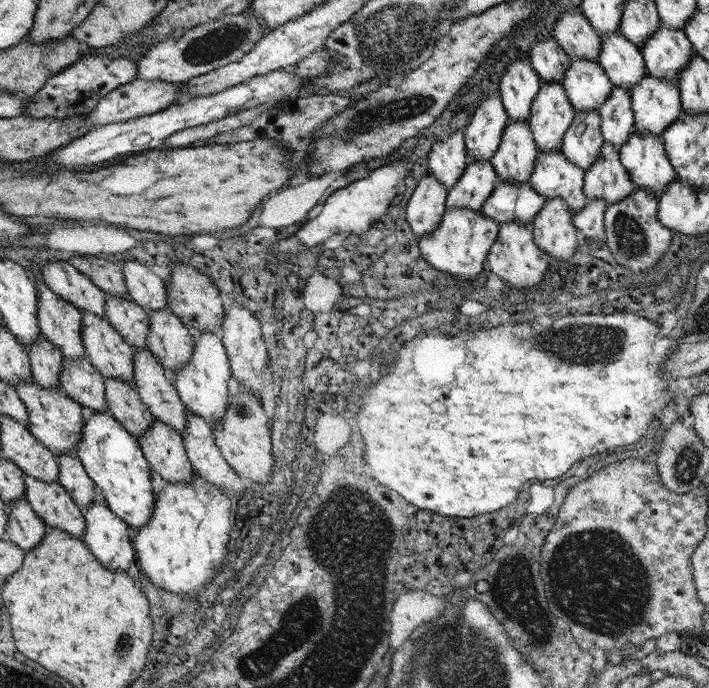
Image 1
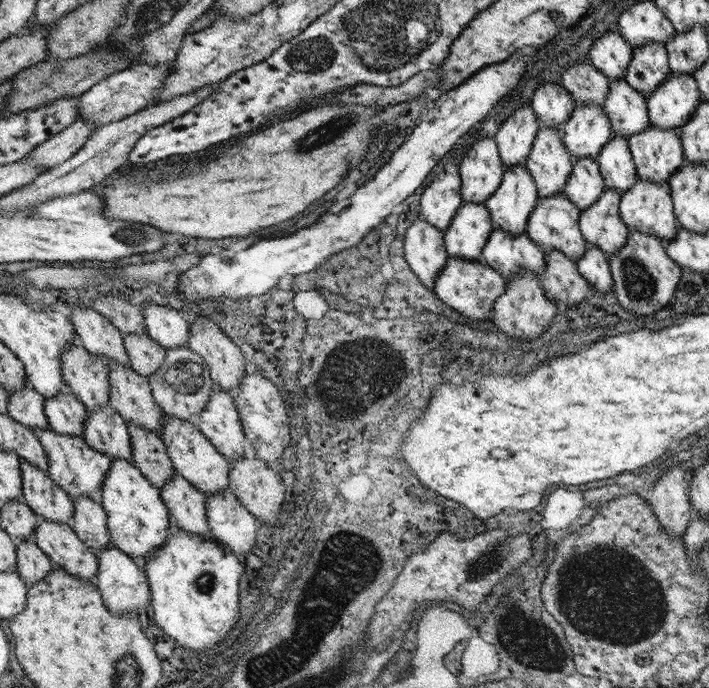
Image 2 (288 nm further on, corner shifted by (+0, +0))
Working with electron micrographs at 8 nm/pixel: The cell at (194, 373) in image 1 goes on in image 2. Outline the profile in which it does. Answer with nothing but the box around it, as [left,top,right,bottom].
[195,390,243,462]

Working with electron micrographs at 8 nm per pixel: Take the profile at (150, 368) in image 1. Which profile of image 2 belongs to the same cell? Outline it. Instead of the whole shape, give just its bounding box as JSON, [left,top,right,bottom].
[161,414,229,498]

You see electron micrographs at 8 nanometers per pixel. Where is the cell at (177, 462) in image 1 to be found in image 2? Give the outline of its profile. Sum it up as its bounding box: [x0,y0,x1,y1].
[161,472,209,536]

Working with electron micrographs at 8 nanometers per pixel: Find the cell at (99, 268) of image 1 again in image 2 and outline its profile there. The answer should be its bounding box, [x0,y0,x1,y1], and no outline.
[93,298,145,336]

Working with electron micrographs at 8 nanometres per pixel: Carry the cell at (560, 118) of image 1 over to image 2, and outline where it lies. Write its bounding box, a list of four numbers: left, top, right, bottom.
[525,128,573,198]

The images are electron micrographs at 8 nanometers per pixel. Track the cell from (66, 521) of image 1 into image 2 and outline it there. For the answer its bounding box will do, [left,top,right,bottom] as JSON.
[33,518,97,582]

